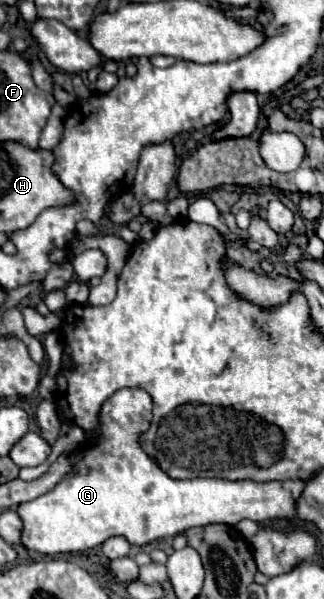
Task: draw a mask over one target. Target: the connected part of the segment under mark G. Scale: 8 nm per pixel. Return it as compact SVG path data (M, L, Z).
M120 389L100 409L98 429L86 431L84 443L78 447L80 459L72 465L70 473L48 493L34 501L22 503L18 515L24 521L22 545L42 555L88 551L102 545L108 537L122 535L132 545L146 545L156 539L174 537L192 527L204 527L212 523L236 525L242 519L266 523L270 519L294 519L298 499L308 481L286 479L286 481L228 481L228 479L172 479L158 463L148 457L140 447L140 435L150 427L152 421L152 397L144 389Z

